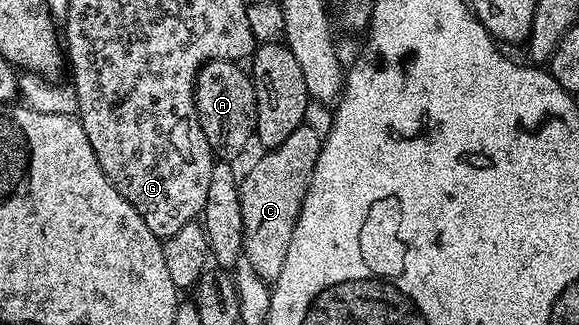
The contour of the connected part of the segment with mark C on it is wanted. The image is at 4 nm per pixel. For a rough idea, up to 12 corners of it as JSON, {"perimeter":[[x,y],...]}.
{"perimeter":[[294,129],[243,172],[243,258],[275,284],[318,161]]}

